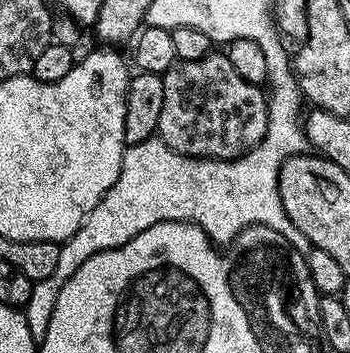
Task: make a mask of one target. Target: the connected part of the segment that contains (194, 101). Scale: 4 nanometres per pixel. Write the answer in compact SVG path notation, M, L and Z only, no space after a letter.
M211 53L200 57L200 61L179 61L173 63L162 76L164 81L164 105L160 112L160 125L158 126L157 138L166 142L166 146L170 147L176 153L181 155L191 155L194 159L239 159L242 155L247 155L256 145L260 145L260 141L264 137L264 133L268 129L268 95L259 84L244 81L244 77L240 77L240 73L236 73L236 69L232 69L232 61L228 61L228 57L224 53Z

